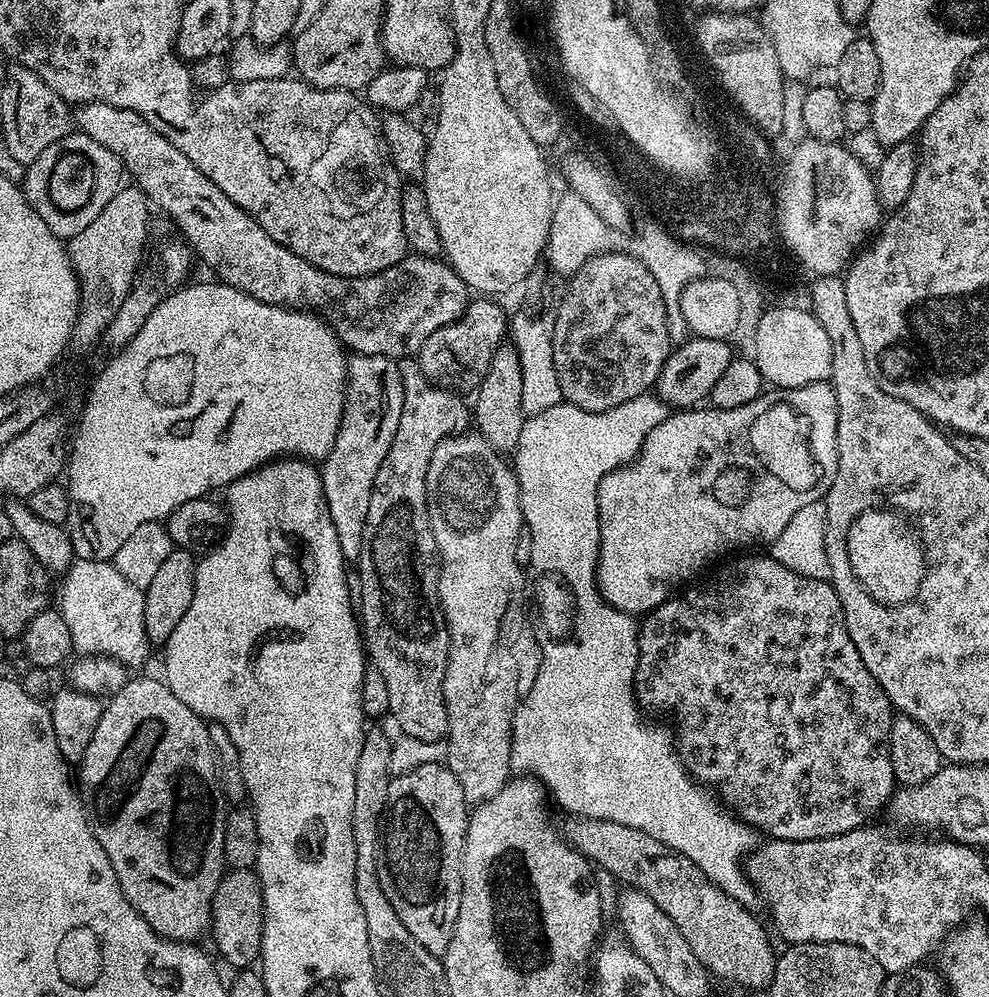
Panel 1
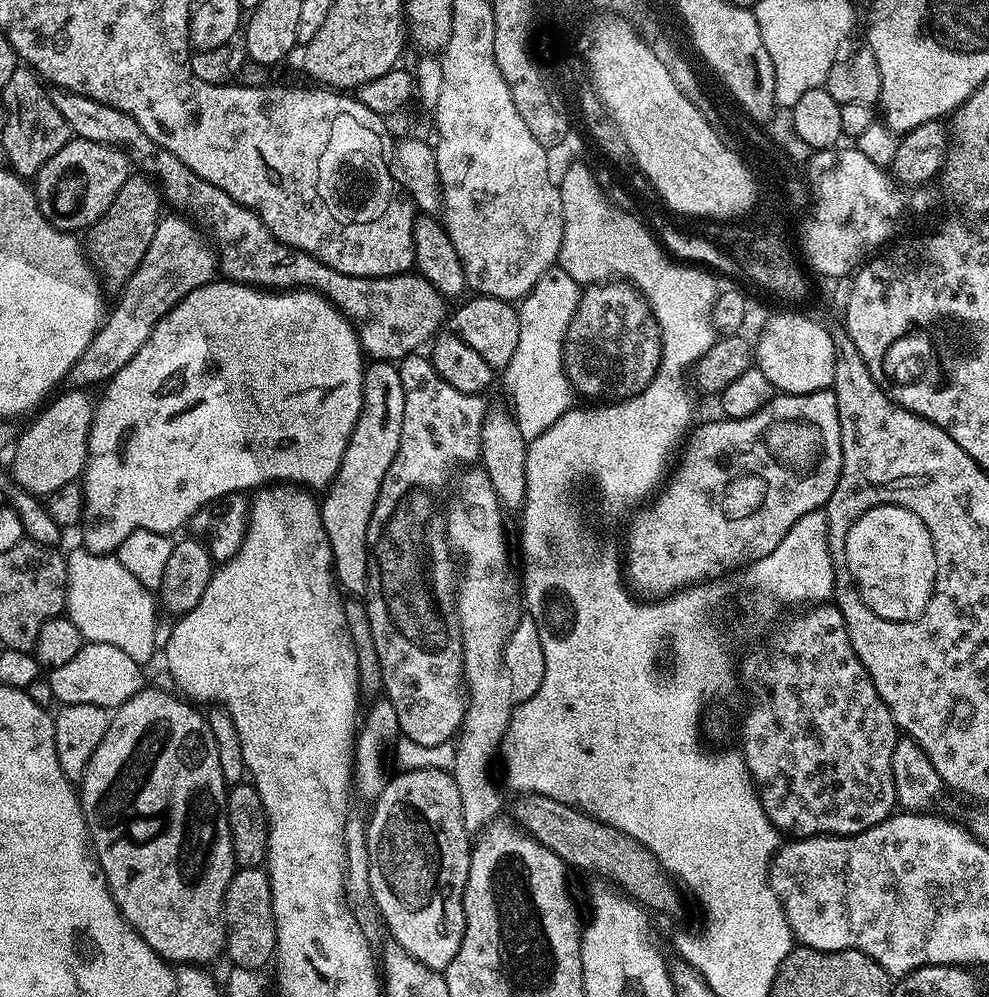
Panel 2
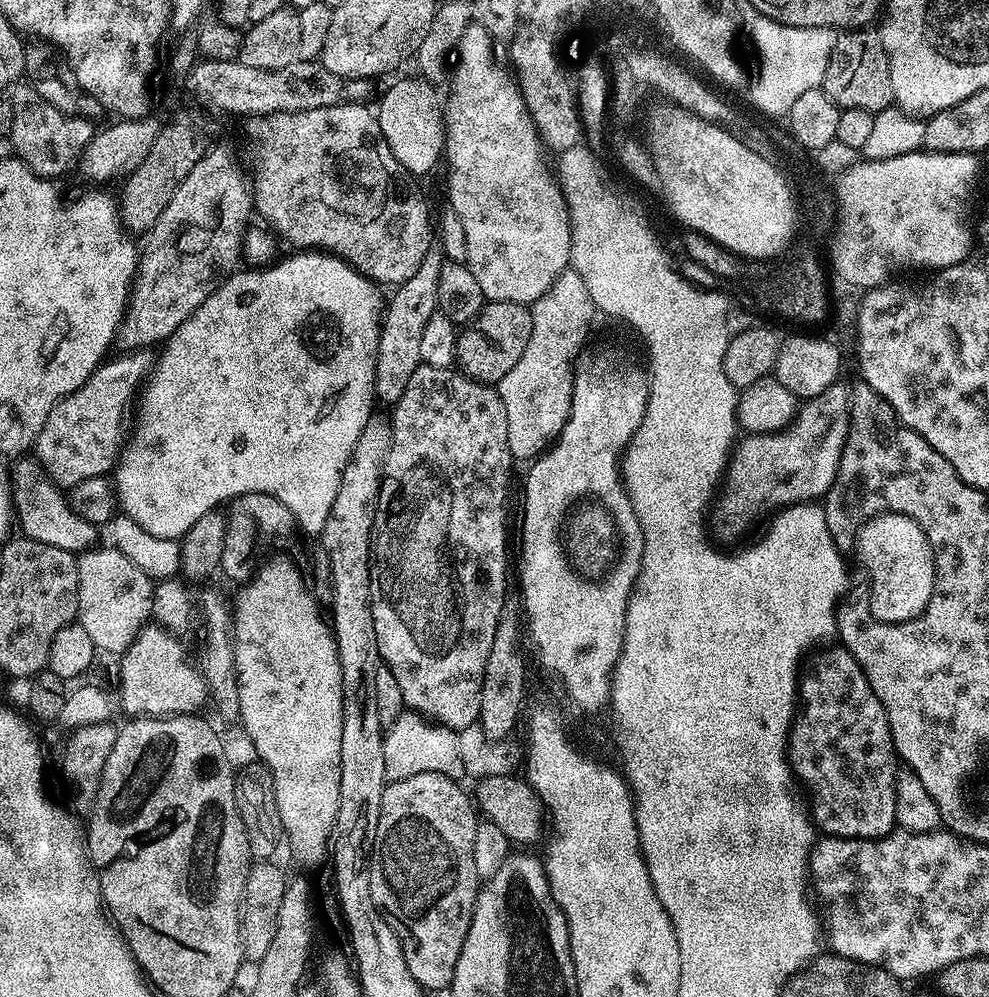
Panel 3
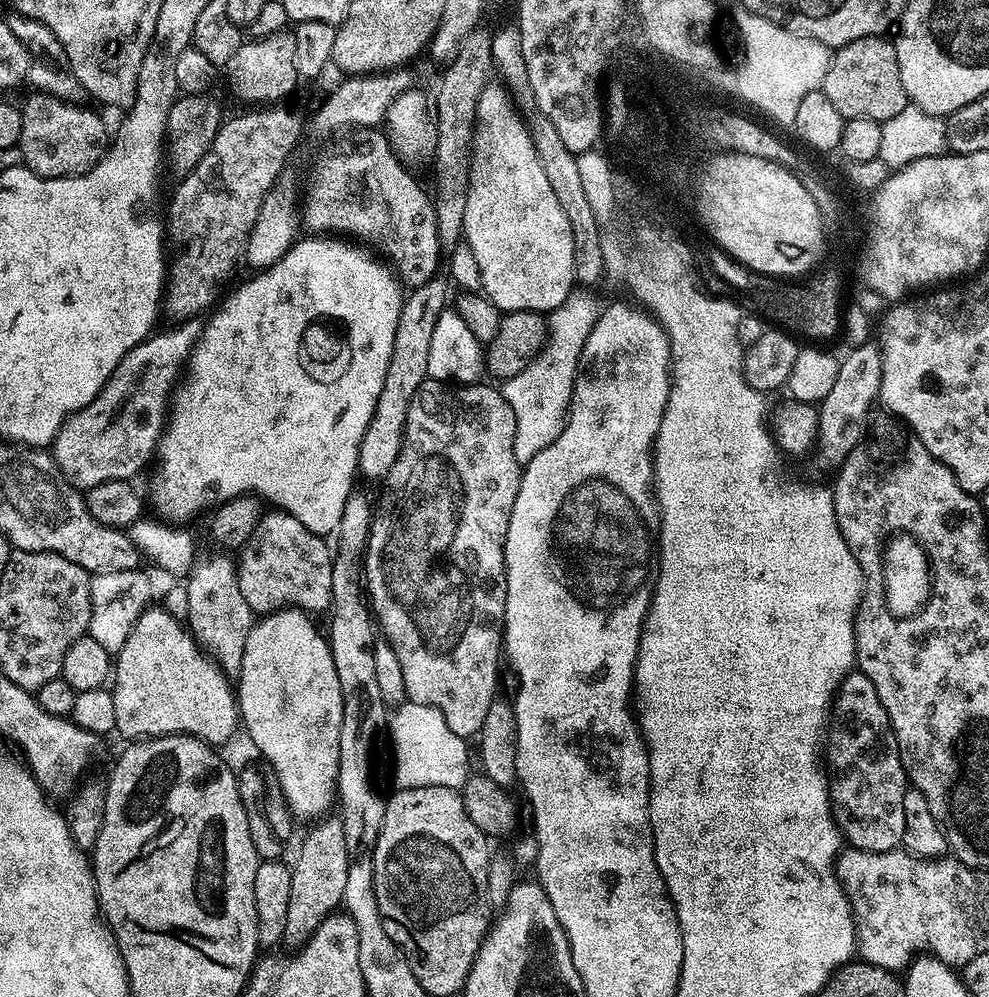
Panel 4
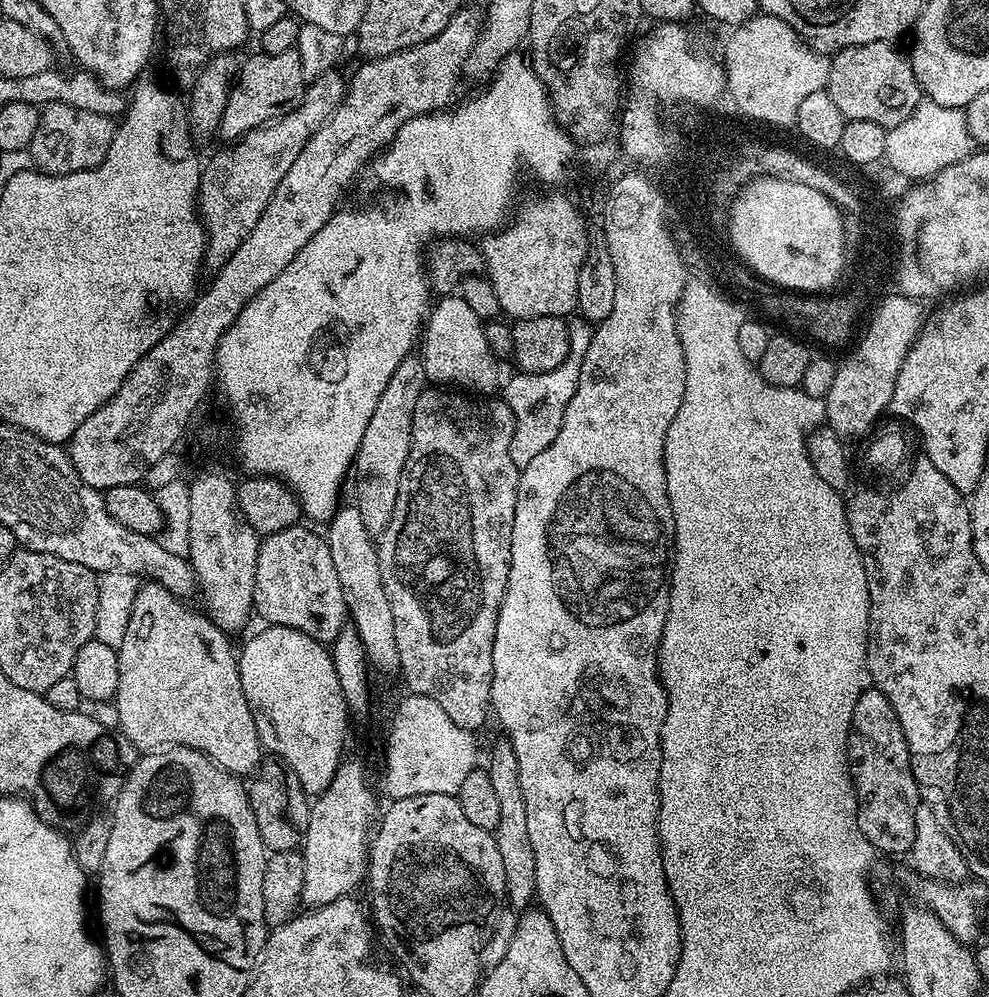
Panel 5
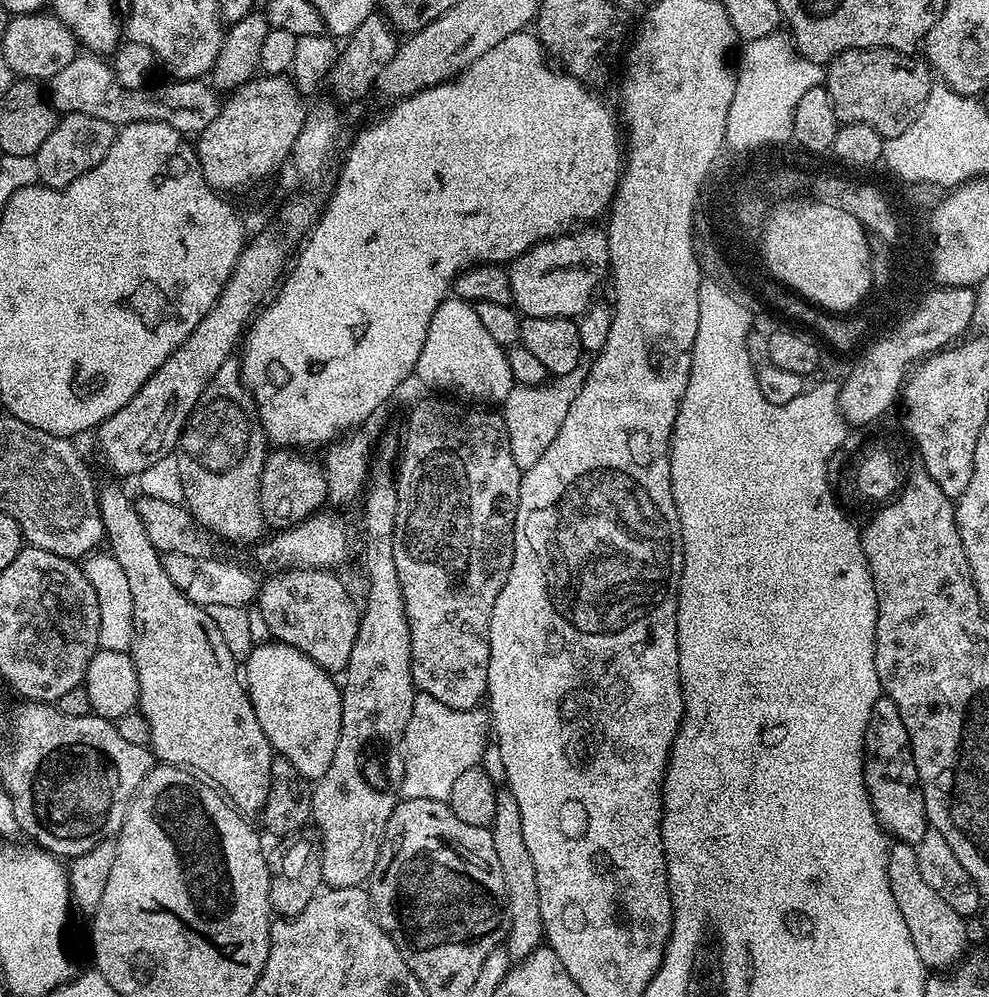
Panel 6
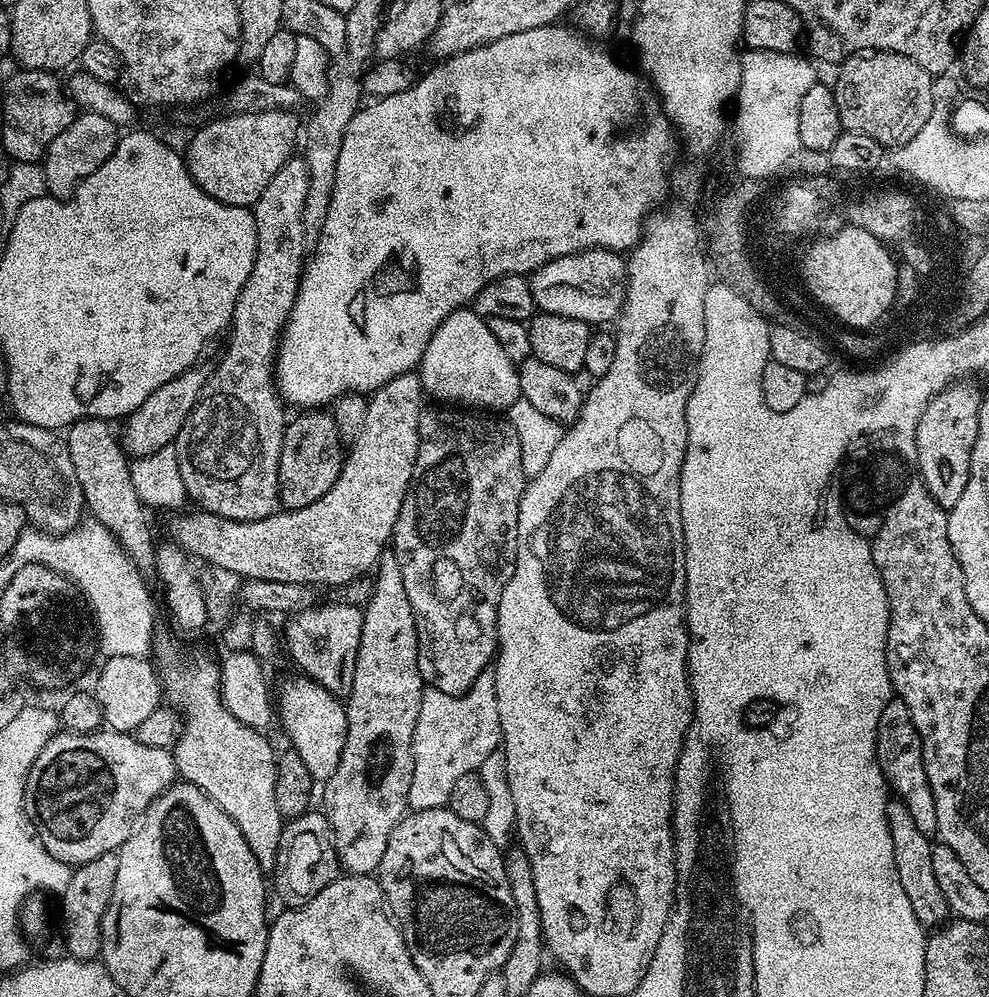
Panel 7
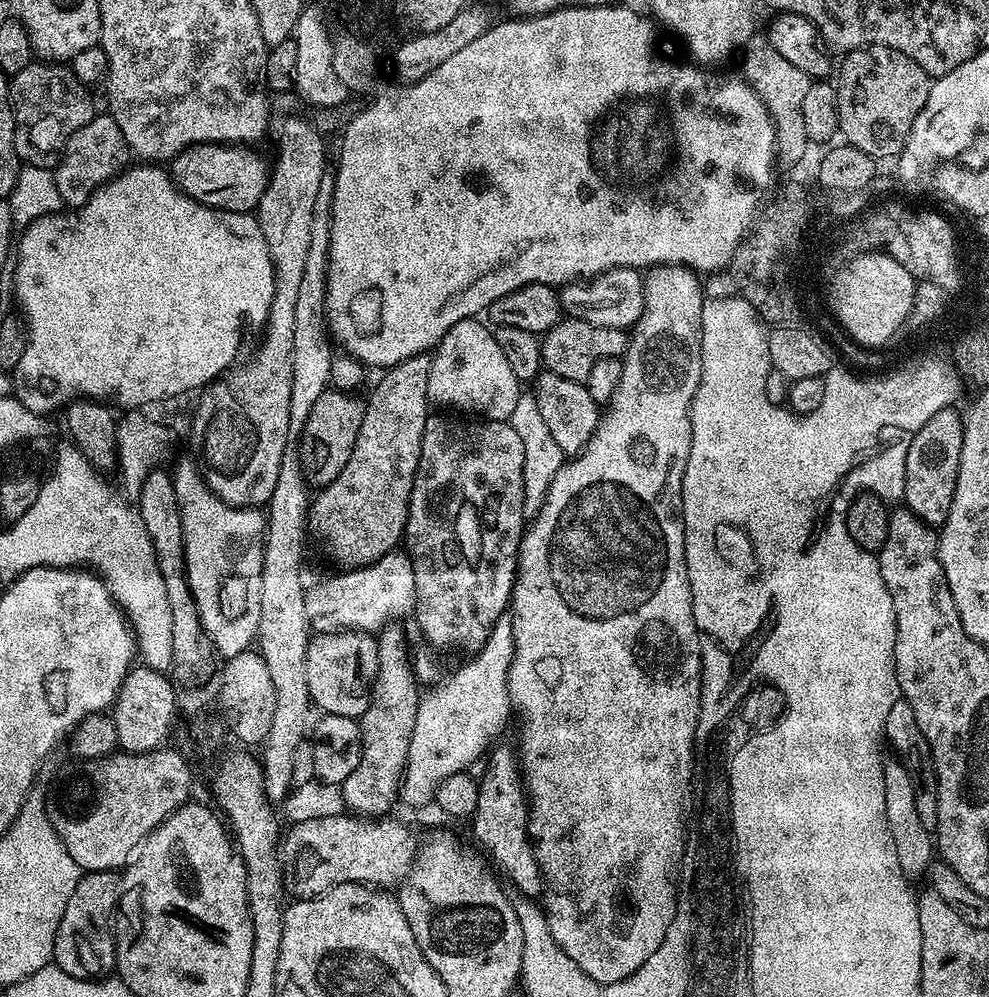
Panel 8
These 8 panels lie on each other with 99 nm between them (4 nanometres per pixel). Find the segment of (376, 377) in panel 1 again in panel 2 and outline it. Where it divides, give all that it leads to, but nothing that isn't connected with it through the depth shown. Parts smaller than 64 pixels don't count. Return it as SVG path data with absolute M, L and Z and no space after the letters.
M392 362L369 363L364 370L364 397L362 398L362 410L358 414L358 422L348 439L346 454L342 454L338 474L323 493L324 500L322 496L319 501L322 526L332 551L334 580L345 593L348 591L348 594L364 594L368 591L367 527L374 514L378 494L382 490L382 478L386 478L386 470L390 470L390 462L394 462L394 454L398 454L398 442L402 442L403 409L404 395L399 367Z

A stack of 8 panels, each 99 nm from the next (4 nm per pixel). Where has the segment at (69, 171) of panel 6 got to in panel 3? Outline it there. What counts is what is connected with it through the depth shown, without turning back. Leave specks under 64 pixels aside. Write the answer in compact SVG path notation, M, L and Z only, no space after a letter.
M17 82L10 89L10 99L14 106L14 126L12 127L13 153L35 176L57 178L68 167L79 161L94 135L94 124L82 116L68 116L62 110L50 106L42 94L38 94L35 83Z

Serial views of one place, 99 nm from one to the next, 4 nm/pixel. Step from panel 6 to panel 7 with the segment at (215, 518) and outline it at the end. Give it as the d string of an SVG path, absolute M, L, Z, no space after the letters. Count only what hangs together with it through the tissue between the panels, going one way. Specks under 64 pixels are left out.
M296 154L284 163L282 170L278 170L274 178L270 178L270 182L266 182L266 190L262 190L262 194L256 199L256 257L250 270L250 278L246 278L246 286L242 286L238 302L234 306L232 322L226 333L228 345L225 346L216 369L211 369L192 413L186 418L174 441L187 499L192 504L196 503L193 505L199 506L203 511L213 512L222 518L257 520L272 515L278 508L278 466L286 427L286 404L276 390L274 365L276 347L280 345L284 323L296 301L300 276L306 263L302 205L306 202L306 186L309 184L310 174L306 170L303 155Z

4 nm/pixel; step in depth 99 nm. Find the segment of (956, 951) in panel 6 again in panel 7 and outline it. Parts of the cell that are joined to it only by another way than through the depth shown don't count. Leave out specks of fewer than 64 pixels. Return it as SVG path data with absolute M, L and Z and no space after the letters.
M899 798L889 799L888 825L890 838L894 842L894 862L898 870L898 882L902 882L906 898L910 898L914 918L918 918L918 922L924 925L925 929L935 929L949 919L950 913L946 898L942 898L942 890L938 890L938 881L934 879L933 841L926 834L922 834L922 830L918 830L918 822L914 822L910 810Z

